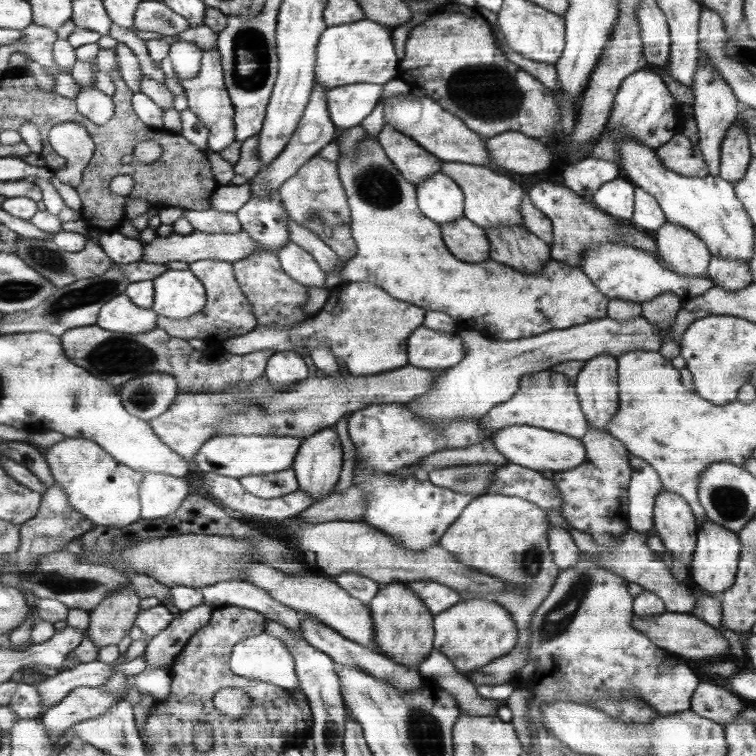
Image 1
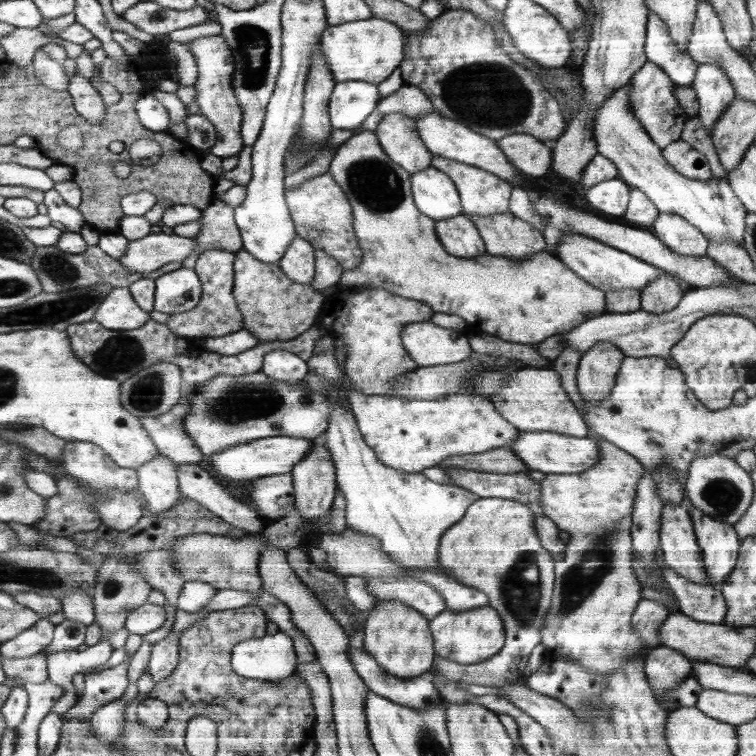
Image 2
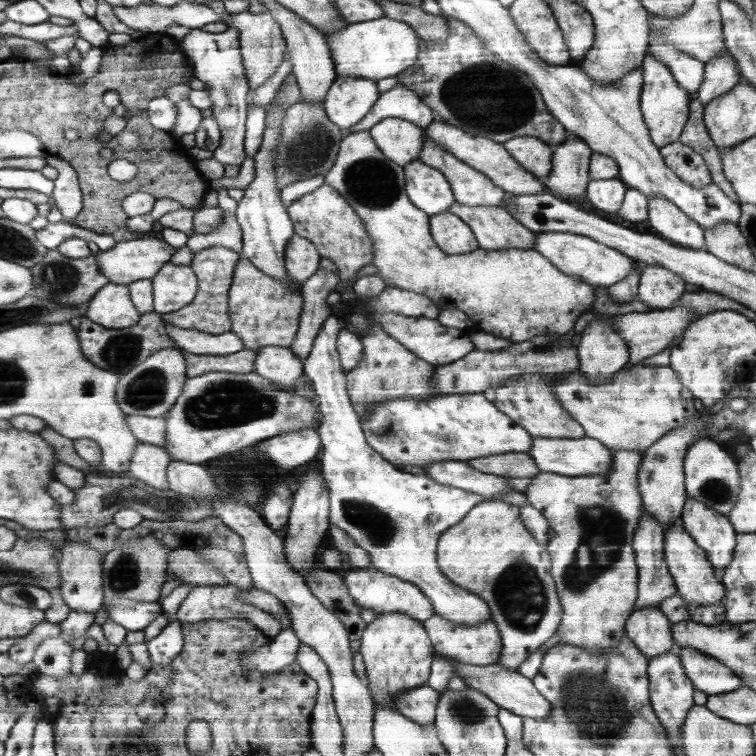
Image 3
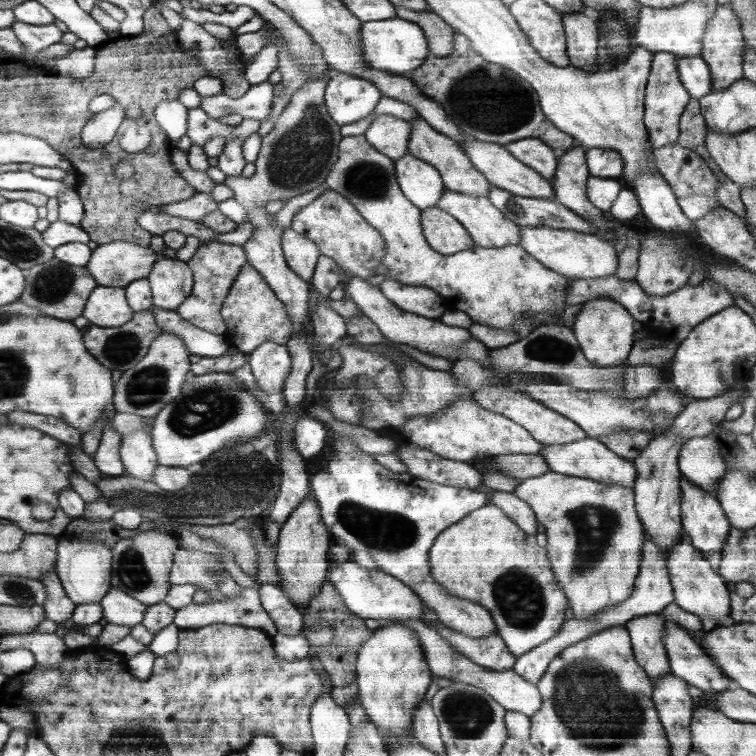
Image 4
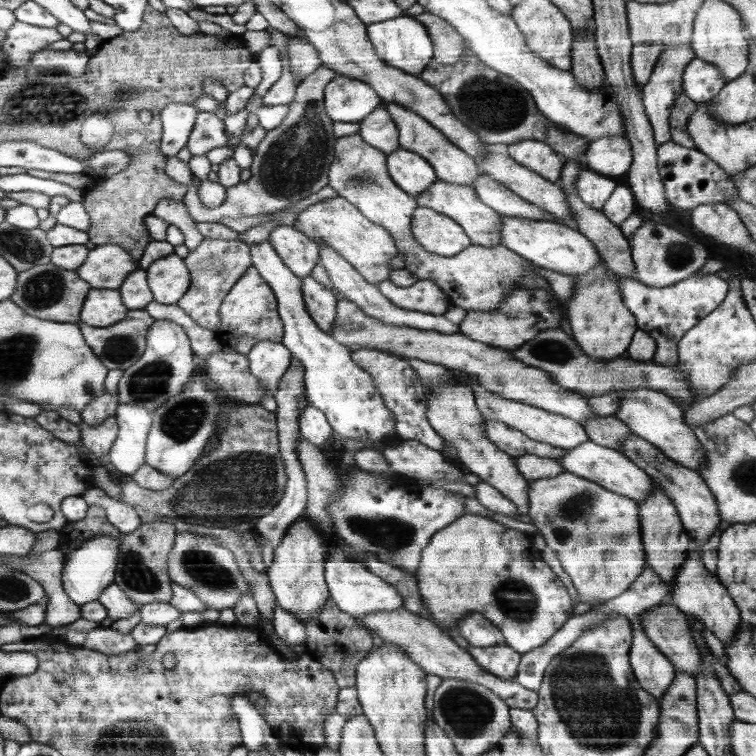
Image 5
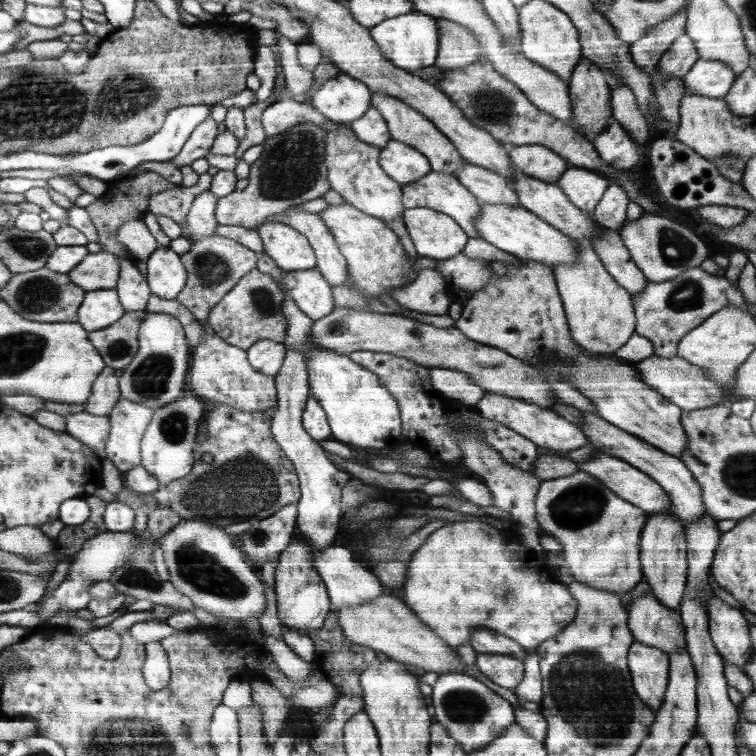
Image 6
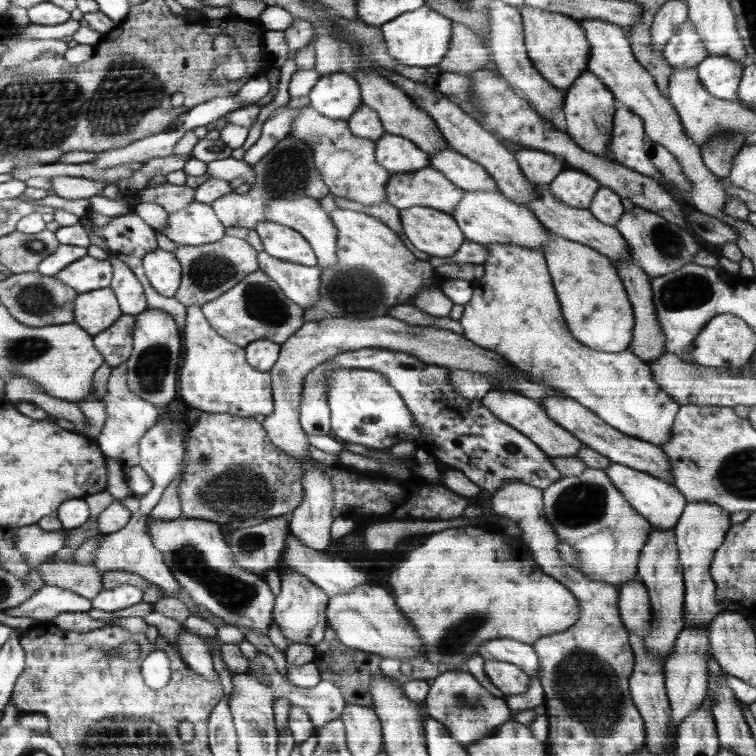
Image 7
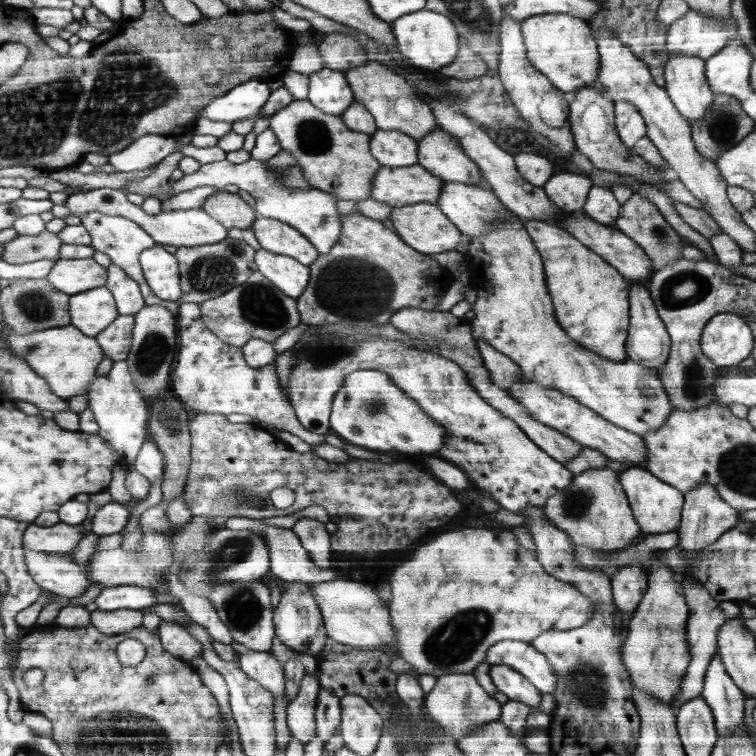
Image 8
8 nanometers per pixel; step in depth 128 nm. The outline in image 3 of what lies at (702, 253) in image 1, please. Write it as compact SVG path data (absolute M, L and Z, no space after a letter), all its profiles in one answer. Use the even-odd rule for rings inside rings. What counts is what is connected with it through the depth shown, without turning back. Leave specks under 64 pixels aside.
M663 196L647 197L648 222L652 228L673 245L703 249L705 246L705 230L682 212L673 202Z

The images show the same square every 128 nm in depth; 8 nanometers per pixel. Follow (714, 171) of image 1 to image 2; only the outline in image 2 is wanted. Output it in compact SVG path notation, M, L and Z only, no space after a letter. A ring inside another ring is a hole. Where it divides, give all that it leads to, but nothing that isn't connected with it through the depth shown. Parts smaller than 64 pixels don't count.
M699 63L697 76L691 87L696 90L702 126L711 132L712 127L720 122L720 118L728 106L735 100L736 89L725 73L725 69L713 64Z

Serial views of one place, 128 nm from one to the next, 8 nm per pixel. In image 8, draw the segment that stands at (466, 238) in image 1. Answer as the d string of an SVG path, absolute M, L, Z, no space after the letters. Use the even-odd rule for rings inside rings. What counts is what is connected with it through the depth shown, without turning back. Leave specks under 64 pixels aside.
M434 203L393 207L389 219L406 245L426 255L455 250L460 242L457 225Z

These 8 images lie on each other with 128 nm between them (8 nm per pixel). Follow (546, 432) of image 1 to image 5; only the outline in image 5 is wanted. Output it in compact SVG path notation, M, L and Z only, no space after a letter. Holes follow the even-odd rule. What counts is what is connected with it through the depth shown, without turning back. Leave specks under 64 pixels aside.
M588 439L577 447L570 448L562 458L557 459L566 471L586 477L588 480L597 481L606 489L632 497L639 504L647 500L655 490L655 483L645 469L638 468L624 453L618 452L614 445Z

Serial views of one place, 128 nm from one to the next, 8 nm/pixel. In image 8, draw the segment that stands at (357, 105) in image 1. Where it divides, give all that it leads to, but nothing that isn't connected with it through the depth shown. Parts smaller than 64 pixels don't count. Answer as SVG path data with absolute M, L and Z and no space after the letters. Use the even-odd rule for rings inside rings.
M326 67L309 74L307 99L322 112L338 116L356 102L345 73Z

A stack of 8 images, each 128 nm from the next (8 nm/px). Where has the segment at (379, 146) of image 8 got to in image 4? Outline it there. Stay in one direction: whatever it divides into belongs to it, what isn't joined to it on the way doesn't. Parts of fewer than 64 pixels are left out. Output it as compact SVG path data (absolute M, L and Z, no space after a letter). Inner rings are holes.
M410 154L394 163L402 192L422 211L436 207L446 190L439 169Z

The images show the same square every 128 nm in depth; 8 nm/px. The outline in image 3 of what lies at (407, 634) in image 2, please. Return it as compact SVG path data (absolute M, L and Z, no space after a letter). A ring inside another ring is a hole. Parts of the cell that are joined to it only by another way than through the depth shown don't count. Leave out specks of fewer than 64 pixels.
M400 612L378 614L370 624L366 625L360 642L359 652L362 654L362 660L367 668L366 680L369 681L368 687L372 691L376 708L378 704L381 704L382 707L394 708L394 696L398 692L406 692L428 683L428 676L432 674L432 664L436 658L436 649L422 621Z

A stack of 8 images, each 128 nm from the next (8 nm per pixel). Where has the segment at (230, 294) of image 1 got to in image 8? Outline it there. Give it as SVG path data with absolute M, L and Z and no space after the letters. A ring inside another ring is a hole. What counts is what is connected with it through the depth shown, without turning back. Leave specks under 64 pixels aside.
M229 237L215 244L178 247L174 257L179 265L180 304L192 303L199 306L206 303L206 300L219 298L235 286L242 285L257 272L256 250L242 240Z

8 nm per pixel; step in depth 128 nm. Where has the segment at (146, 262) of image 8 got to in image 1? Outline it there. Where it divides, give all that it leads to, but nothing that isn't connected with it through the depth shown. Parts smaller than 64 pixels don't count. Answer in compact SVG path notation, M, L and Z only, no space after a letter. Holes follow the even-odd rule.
M169 270L153 281L156 298L153 300L153 312L170 319L190 319L200 315L208 303L205 286L190 270Z

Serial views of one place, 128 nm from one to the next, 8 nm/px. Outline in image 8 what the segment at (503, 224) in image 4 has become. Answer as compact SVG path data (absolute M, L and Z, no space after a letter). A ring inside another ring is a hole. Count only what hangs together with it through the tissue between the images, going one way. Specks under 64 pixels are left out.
M421 164L394 168L382 166L374 178L369 198L398 208L416 203L437 204L444 186L442 177L434 176Z

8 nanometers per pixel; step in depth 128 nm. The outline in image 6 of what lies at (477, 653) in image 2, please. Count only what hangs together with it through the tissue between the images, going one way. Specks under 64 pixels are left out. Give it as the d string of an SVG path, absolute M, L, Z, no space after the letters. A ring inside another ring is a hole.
M477 653L476 666L498 686L514 690L525 678L525 663L516 656Z

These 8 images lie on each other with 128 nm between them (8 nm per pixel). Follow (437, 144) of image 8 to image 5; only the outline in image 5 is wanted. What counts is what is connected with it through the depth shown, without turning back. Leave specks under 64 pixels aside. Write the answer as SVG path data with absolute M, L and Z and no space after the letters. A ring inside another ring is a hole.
M481 173L476 178L473 187L482 201L490 205L490 208L497 209L502 215L562 223L553 213L546 212L540 205L532 204L524 197L518 196L513 189L509 189L486 173Z

